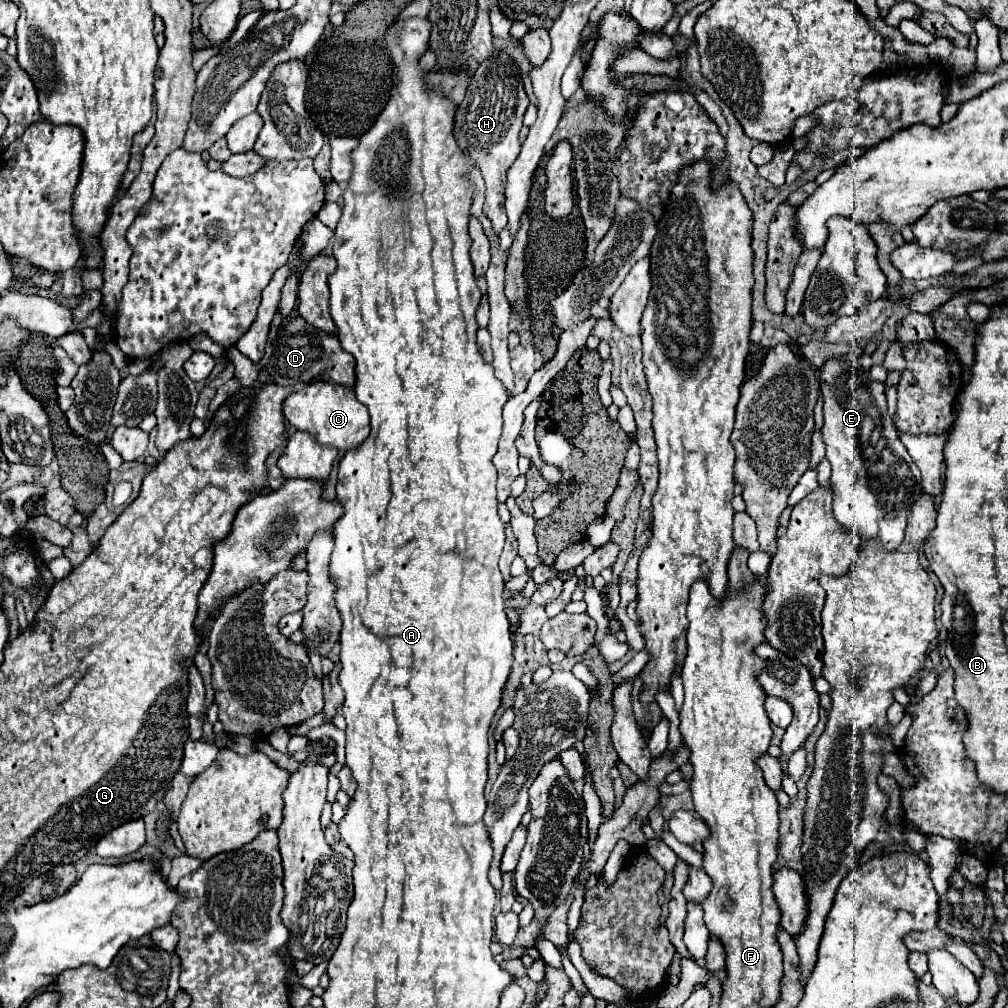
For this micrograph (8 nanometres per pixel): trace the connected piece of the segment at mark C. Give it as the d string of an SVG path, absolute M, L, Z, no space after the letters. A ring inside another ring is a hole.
M316 380L312 384L306 384L302 390L292 392L290 398L284 400L282 414L296 430L306 430L320 444L334 446L336 450L344 450L344 452L348 452L354 446L360 446L370 434L370 416L366 406L362 406L356 400L352 388L334 382Z

